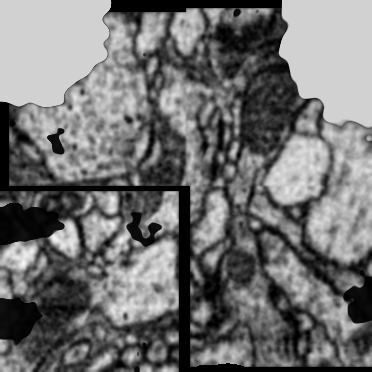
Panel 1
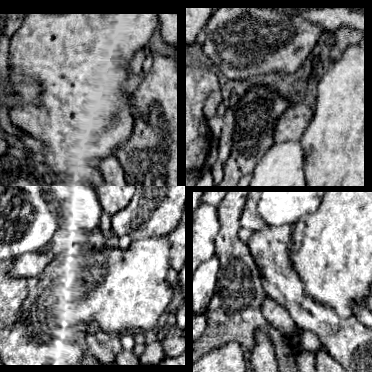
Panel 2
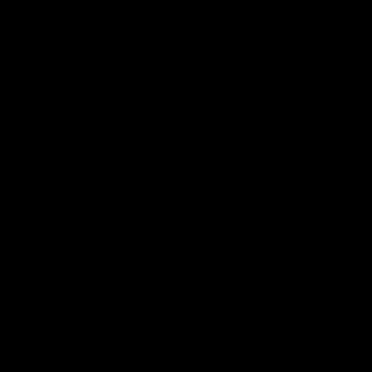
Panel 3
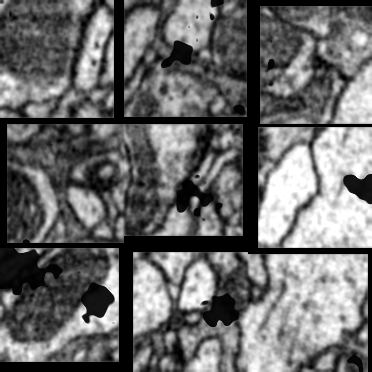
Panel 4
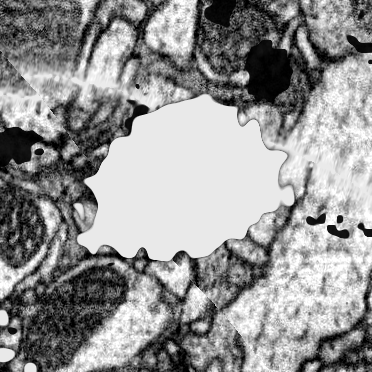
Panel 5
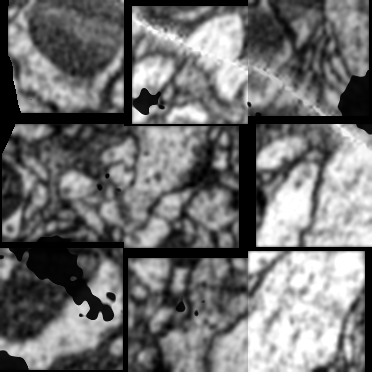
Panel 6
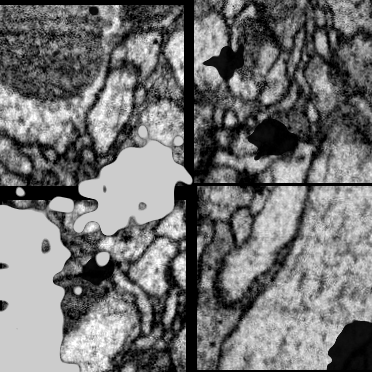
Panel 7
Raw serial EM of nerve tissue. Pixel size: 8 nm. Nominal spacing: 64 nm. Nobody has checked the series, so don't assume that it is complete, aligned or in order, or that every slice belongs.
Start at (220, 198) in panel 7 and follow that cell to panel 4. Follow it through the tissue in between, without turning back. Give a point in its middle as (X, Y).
(230, 186)

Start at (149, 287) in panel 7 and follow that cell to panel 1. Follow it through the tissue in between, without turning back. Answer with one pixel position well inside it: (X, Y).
(211, 230)

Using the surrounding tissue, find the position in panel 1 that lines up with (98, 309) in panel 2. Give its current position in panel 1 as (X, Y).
(100, 311)

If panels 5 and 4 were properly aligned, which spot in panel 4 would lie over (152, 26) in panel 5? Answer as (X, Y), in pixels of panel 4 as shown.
(169, 27)

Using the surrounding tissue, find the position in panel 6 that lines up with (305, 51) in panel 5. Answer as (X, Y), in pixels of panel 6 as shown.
(326, 70)

